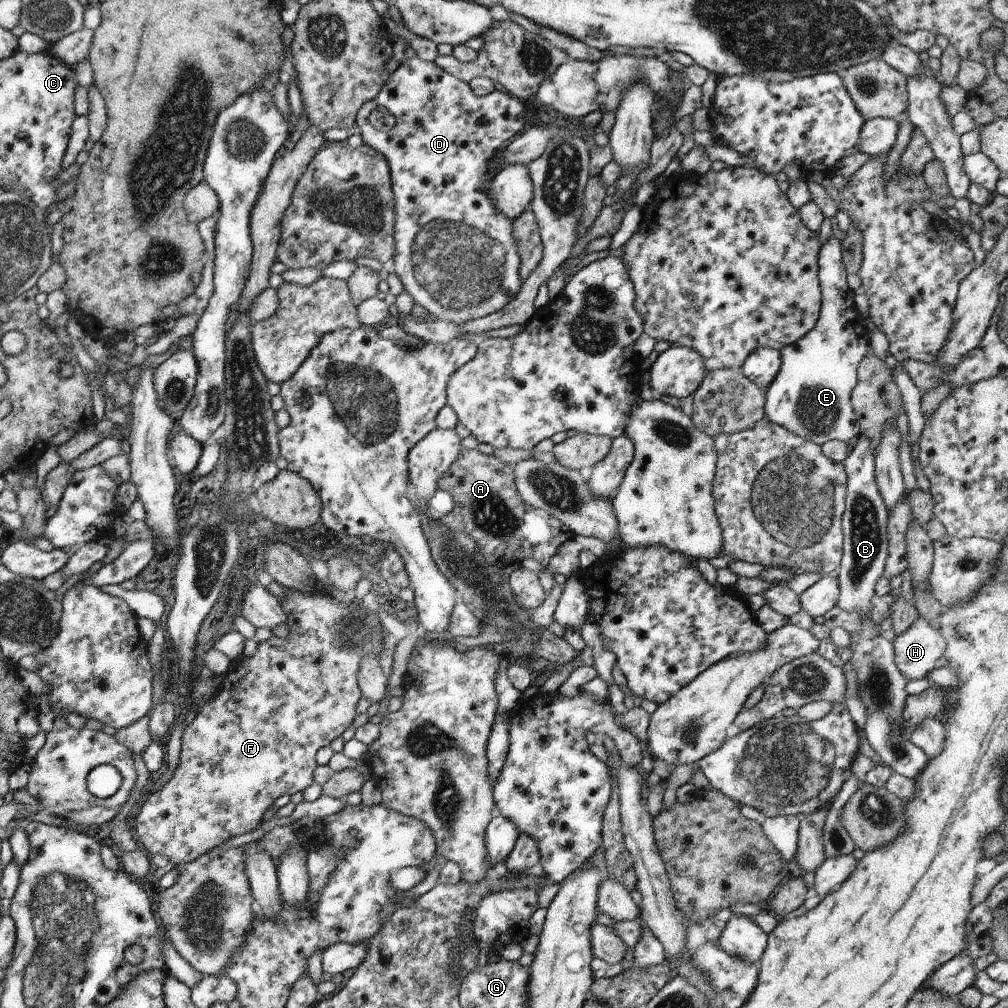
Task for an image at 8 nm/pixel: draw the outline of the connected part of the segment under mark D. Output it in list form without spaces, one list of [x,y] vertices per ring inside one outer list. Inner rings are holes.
[[[420,57],[402,61],[399,67],[389,74],[385,87],[372,100],[364,103],[361,106],[361,110],[357,112],[356,127],[362,137],[363,144],[377,149],[389,163],[394,196],[397,201],[397,252],[389,266],[399,276],[404,290],[412,296],[416,303],[424,306],[432,314],[433,318],[442,318],[442,320],[450,323],[478,320],[478,317],[492,314],[506,306],[521,290],[523,283],[520,275],[521,257],[517,251],[517,243],[513,239],[513,221],[497,211],[493,201],[487,196],[487,188],[484,186],[482,178],[484,178],[484,174],[488,172],[489,168],[486,160],[492,158],[494,152],[498,152],[518,132],[522,132],[524,126],[526,126],[526,108],[524,108],[524,104],[520,104],[518,97],[514,98],[514,95],[510,95],[506,91],[500,92],[496,90],[486,96],[478,96],[469,83],[448,74],[435,62],[431,63],[430,61],[422,60]],[[378,106],[382,106],[385,112],[396,117],[396,125],[388,132],[374,130],[368,124],[368,114],[378,108]]]

